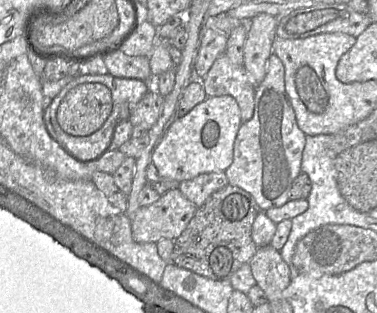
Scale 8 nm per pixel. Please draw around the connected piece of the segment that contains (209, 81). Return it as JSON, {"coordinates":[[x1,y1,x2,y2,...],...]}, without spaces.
{"coordinates":[[223,54,202,80,207,97,230,95,237,101,242,123,253,117,255,86,244,66,234,64]]}

